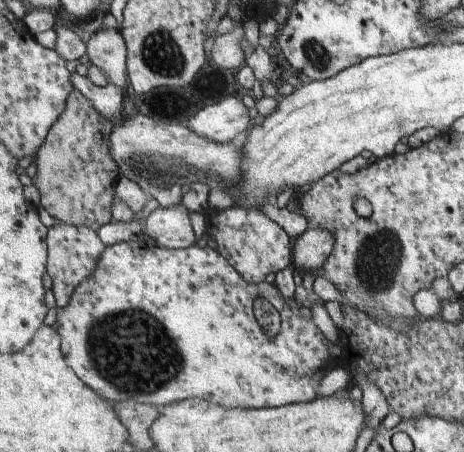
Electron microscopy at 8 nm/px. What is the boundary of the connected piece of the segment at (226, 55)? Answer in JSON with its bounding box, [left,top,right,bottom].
[212,20,246,71]

